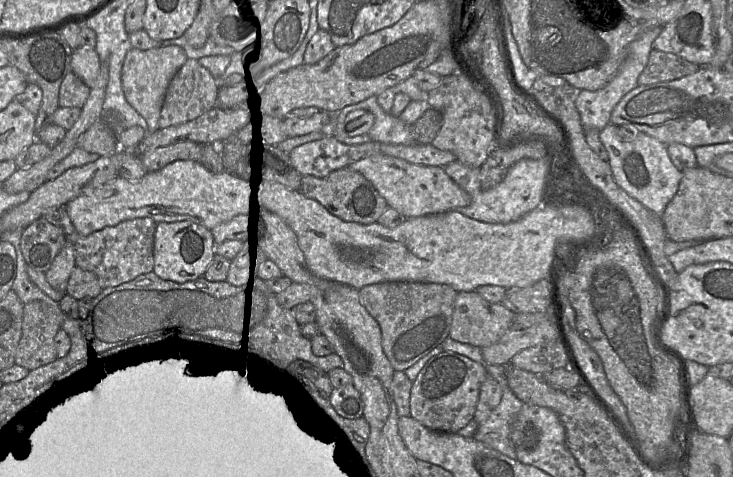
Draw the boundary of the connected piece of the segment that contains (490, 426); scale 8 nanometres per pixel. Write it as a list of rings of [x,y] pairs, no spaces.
[[[487,365],[489,376],[493,377],[502,389],[502,398],[488,419],[478,426],[473,437],[500,453],[517,459],[510,439],[511,426],[523,402],[511,391],[506,378],[506,366]]]

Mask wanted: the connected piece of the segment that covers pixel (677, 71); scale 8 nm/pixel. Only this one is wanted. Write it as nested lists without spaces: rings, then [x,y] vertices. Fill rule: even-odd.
[[[652,49],[648,62],[638,77],[638,85],[672,81],[694,74],[700,66],[677,55]]]

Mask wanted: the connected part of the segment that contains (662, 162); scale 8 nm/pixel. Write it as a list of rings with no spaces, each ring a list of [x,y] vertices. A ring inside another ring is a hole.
[[[611,123],[600,131],[599,138],[608,153],[608,163],[617,185],[661,217],[667,204],[675,196],[682,178],[682,172],[669,158],[667,145],[633,126],[617,126]]]

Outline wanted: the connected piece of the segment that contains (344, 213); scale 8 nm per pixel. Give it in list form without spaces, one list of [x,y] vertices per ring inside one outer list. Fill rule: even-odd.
[[[342,168],[330,173],[325,178],[303,176],[300,191],[308,198],[317,201],[332,215],[346,222],[372,224],[389,207],[370,181],[361,173],[350,168]]]

